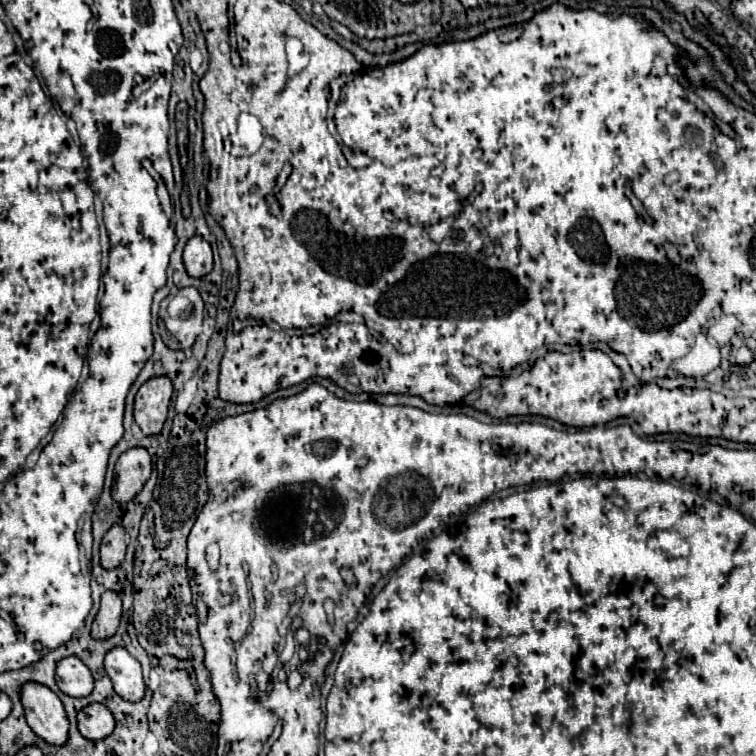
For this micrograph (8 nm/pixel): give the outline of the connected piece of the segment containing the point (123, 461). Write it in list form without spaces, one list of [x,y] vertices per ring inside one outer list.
[[[134,447],[122,453],[116,461],[114,469],[114,485],[112,497],[118,503],[132,501],[144,483],[150,479],[152,473],[152,459],[144,447]]]

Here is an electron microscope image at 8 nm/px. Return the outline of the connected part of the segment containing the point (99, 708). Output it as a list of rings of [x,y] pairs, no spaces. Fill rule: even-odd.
[[[90,703],[78,715],[80,733],[92,741],[108,737],[114,731],[114,725],[116,725],[116,721],[114,721],[112,711],[108,707],[104,707],[102,703]]]

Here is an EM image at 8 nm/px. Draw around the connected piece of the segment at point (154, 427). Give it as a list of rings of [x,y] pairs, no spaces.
[[[168,377],[148,379],[136,393],[134,421],[144,435],[158,435],[166,421],[172,399],[172,381]]]

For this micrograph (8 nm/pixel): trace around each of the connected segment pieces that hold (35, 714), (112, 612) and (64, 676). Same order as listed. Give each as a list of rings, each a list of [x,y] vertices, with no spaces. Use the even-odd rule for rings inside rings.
[[[26,683],[20,695],[30,729],[50,745],[66,745],[70,723],[58,695],[40,683]]]
[[[106,591],[102,595],[100,611],[98,611],[94,625],[92,625],[92,637],[100,639],[100,641],[110,639],[118,629],[120,615],[122,615],[122,599],[114,591]]]
[[[66,657],[58,663],[56,685],[70,697],[88,697],[94,689],[94,677],[90,669],[78,657]]]

